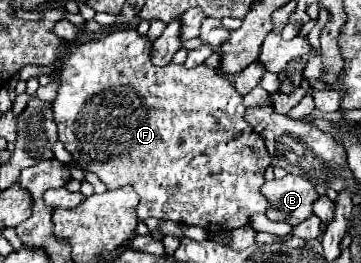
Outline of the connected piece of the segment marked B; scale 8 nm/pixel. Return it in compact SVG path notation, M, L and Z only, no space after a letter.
M285 175L283 179L267 181L261 191L271 203L267 217L271 221L285 221L293 227L313 215L313 203L319 199L315 187L297 175Z

